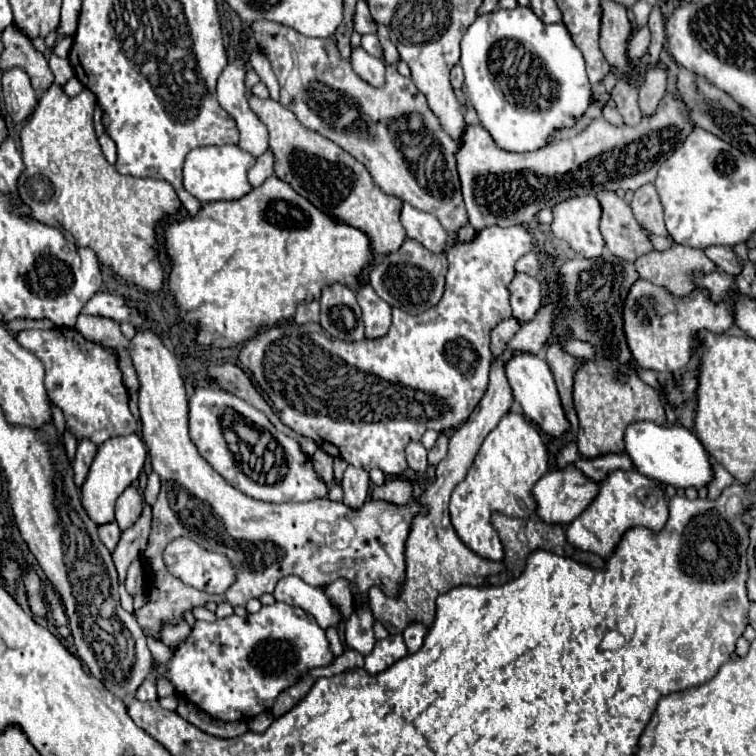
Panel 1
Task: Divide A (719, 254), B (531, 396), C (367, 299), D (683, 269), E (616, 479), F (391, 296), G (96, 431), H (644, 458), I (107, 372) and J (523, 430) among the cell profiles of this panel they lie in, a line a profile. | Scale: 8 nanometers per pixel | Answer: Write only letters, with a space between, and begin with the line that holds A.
A
B
C
D
E
F
G I
H
J

